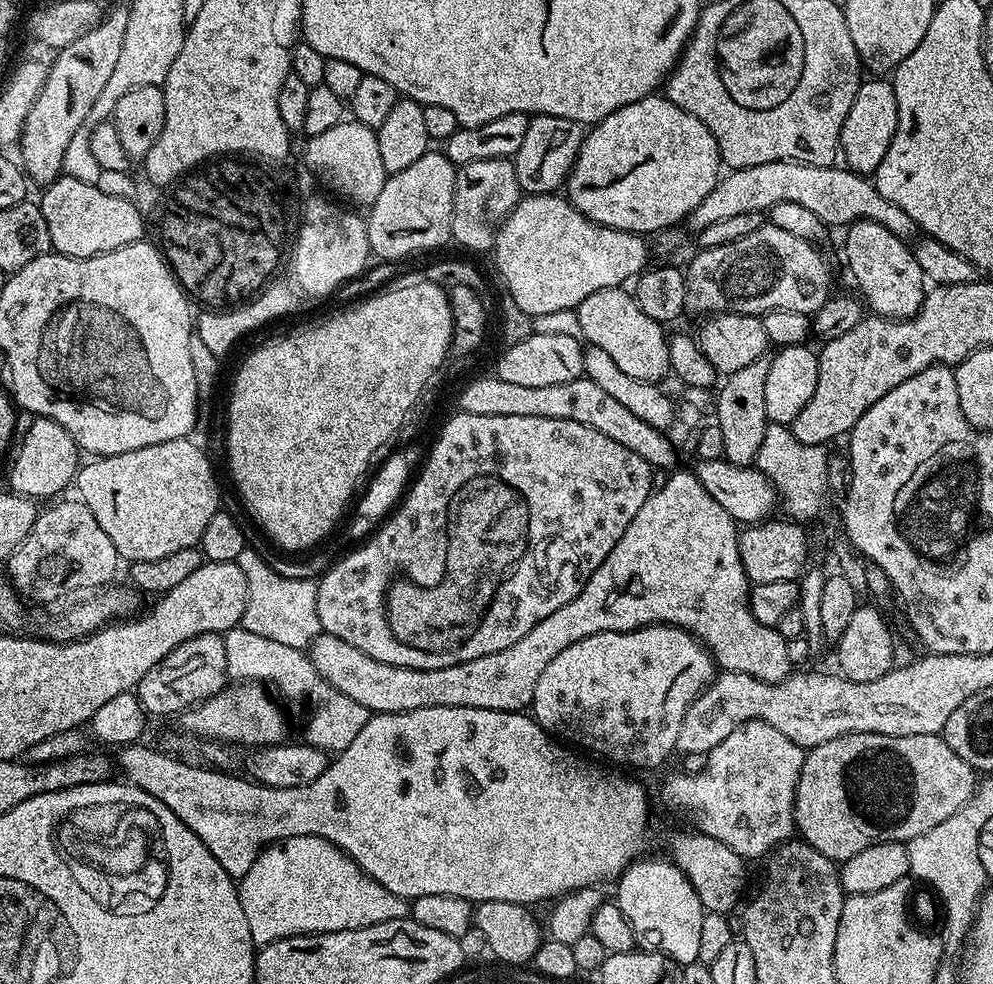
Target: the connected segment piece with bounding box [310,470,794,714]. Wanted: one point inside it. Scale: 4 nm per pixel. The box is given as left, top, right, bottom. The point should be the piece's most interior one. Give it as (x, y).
(678, 563)

